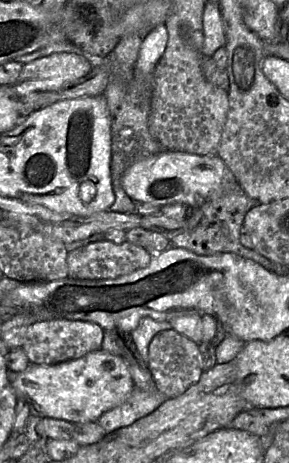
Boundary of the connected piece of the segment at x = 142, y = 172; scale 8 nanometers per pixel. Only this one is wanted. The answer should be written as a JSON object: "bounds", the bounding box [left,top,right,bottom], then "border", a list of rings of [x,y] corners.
{"bounds":[121,151,236,206],"border":[[[163,151],[140,158],[124,172],[121,184],[127,195],[135,202],[148,202],[165,206],[168,203],[180,202],[188,206],[201,206],[221,186],[223,179],[235,182],[236,178],[218,154],[195,155],[179,151]]]}

